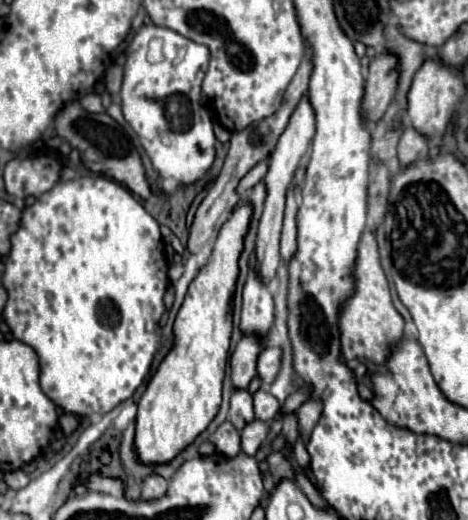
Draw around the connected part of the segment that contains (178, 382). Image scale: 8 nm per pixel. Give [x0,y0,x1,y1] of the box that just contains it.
[134,203,254,463]

